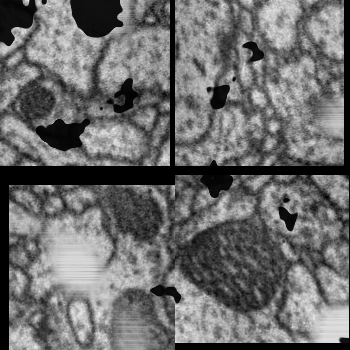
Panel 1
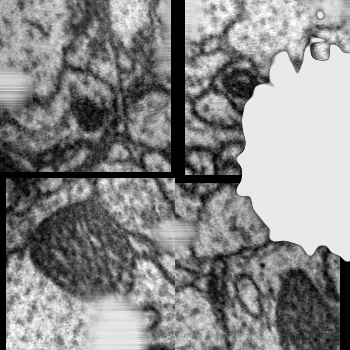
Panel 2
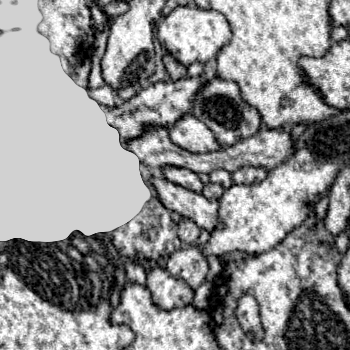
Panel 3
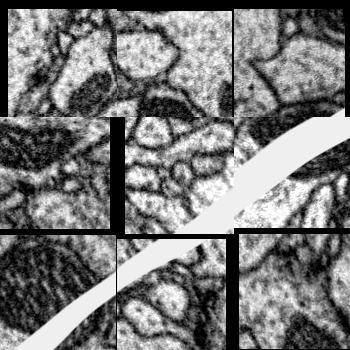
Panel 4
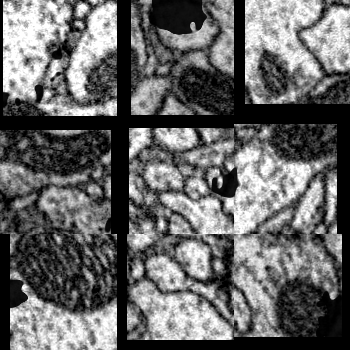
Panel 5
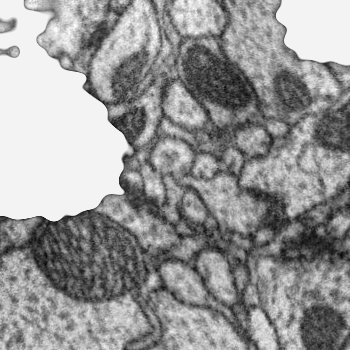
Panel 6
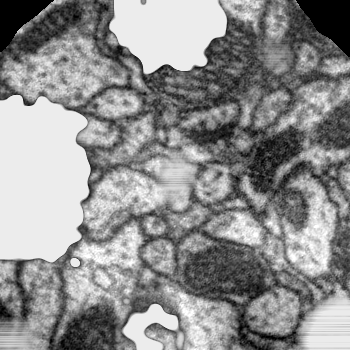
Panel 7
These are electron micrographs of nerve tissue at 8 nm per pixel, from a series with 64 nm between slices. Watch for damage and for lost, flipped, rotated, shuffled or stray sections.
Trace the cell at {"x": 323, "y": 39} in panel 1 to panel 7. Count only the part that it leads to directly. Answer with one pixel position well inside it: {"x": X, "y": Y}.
{"x": 275, "y": 312}

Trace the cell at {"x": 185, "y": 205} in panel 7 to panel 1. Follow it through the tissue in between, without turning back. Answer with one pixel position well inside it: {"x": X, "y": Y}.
{"x": 54, "y": 206}

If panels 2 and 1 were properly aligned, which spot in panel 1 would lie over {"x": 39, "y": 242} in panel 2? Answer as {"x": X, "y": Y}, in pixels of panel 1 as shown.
{"x": 192, "y": 254}

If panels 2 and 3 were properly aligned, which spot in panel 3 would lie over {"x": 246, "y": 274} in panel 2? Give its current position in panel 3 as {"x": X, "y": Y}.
{"x": 249, "y": 286}

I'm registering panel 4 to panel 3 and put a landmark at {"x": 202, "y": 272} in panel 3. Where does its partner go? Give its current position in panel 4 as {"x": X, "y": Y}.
{"x": 180, "y": 301}

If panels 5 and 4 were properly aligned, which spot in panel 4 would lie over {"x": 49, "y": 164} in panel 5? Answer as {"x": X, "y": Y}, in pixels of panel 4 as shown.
{"x": 20, "y": 162}

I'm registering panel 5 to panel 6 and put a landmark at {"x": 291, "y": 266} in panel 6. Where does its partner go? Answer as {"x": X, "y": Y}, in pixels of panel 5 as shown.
{"x": 263, "y": 250}

